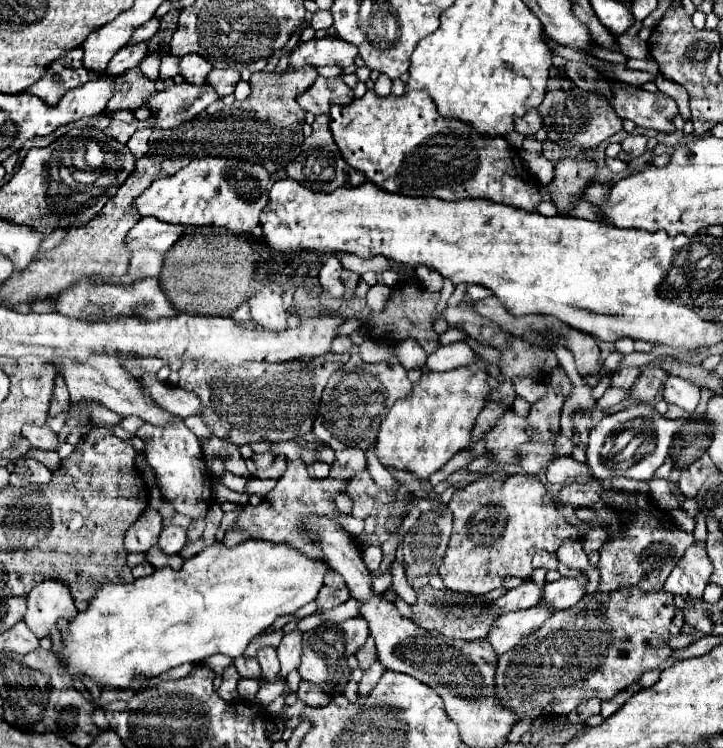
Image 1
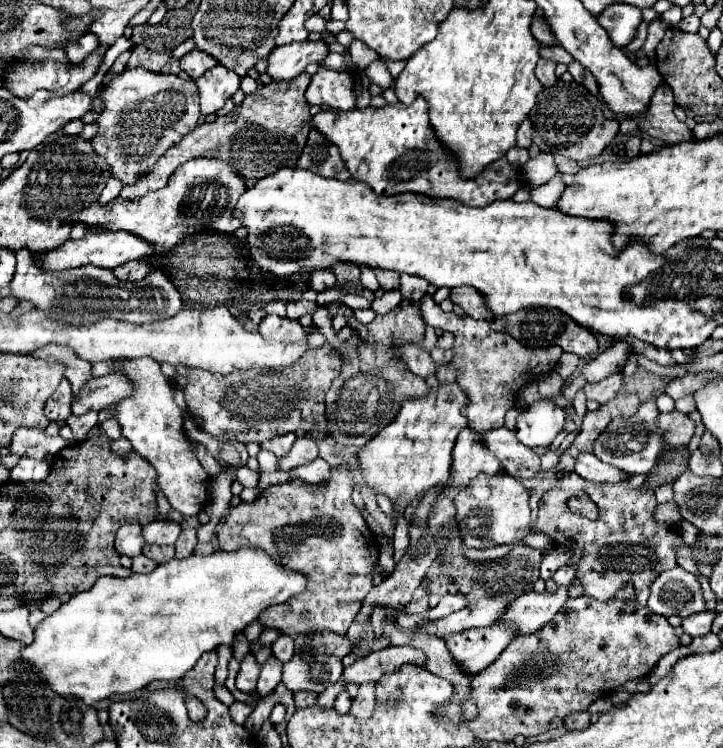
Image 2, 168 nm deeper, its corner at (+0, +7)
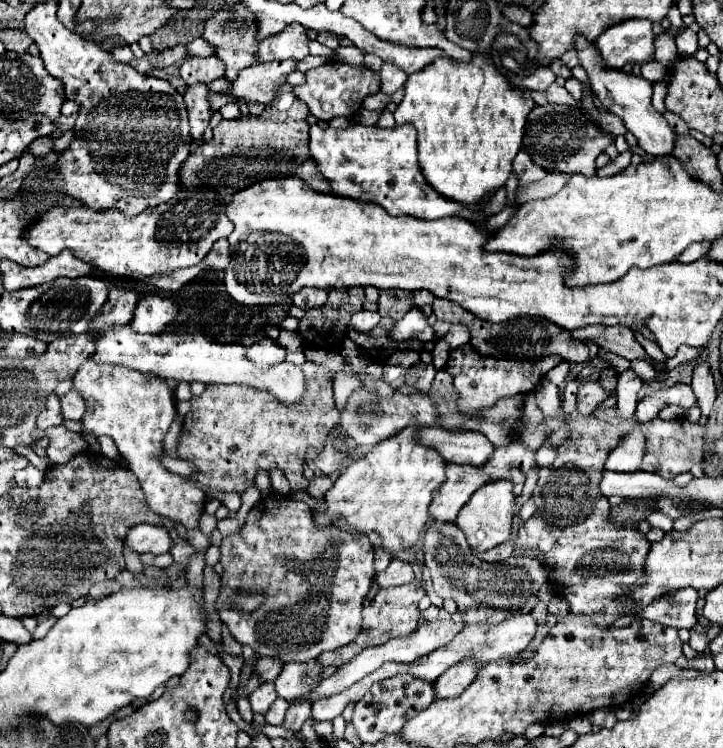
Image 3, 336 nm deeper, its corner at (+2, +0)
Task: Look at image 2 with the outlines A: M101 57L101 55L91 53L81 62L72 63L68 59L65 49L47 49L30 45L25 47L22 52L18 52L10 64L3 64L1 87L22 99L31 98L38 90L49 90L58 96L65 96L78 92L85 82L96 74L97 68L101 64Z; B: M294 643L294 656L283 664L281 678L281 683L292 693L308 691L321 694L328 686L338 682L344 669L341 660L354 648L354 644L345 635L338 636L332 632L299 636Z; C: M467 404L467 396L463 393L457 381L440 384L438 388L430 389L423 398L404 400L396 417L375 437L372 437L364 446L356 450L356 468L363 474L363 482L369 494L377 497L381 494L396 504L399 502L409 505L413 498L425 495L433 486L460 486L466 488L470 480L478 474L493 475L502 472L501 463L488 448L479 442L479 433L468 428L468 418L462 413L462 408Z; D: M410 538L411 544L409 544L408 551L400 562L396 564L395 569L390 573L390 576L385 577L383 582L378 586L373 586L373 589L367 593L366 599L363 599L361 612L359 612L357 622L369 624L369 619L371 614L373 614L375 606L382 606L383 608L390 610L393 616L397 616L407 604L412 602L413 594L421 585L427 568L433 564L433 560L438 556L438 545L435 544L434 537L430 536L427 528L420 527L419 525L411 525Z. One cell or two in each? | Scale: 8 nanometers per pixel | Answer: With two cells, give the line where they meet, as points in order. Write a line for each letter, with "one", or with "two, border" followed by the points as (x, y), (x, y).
A: one
B: one
C: two, border (467, 427), (458, 434), (454, 441), (450, 454), (449, 480)
D: one

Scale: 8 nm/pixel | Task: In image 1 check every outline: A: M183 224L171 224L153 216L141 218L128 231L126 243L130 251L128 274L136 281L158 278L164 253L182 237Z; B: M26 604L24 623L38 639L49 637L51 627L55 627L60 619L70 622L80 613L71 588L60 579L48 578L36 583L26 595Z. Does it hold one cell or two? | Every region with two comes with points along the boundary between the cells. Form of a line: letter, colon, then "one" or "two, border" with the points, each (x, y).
A: two, border (163, 253), (152, 247), (144, 247), (136, 250), (131, 255)
B: one

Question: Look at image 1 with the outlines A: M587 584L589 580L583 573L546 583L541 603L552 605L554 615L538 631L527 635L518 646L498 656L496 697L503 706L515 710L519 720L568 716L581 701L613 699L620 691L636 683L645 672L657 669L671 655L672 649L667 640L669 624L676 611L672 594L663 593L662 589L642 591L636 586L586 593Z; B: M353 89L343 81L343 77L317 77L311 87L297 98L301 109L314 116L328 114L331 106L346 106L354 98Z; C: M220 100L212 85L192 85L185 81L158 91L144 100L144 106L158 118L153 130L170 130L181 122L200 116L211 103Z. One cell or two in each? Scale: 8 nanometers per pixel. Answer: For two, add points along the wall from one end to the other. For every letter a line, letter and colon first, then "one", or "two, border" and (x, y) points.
A: two, border (586, 594), (573, 606), (555, 610)
B: one
C: one

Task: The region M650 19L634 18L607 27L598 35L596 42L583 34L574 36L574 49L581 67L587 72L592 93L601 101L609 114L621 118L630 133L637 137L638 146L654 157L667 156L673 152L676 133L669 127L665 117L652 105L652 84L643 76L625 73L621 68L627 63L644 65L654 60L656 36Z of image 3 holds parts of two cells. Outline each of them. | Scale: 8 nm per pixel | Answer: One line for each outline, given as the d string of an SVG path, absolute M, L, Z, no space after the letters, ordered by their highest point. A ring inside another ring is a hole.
M634 18L607 27L596 39L605 64L621 69L627 63L644 65L654 60L656 36L650 19Z
M583 34L574 36L574 46L572 49L574 49L577 59L581 61L580 66L587 72L592 93L601 101L601 105L607 109L609 114L622 119L628 131L637 137L638 146L654 157L662 157L671 154L671 152L673 152L676 133L669 127L669 123L667 123L665 117L661 113L658 113L652 105L651 81L648 81L647 78L643 76L638 77L637 75L633 75L633 73L625 73L622 69L613 69L613 67L606 66L605 60L603 60L601 53L597 50L596 42L589 41Z

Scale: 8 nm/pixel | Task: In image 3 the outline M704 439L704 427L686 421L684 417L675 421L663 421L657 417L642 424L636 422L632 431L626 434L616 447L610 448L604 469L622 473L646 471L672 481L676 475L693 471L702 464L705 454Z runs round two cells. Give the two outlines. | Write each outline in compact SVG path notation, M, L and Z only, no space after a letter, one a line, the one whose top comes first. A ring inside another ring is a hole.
M659 417L641 424L641 430L646 440L646 452L640 471L660 475L662 479L672 481L676 475L693 471L704 460L704 427L697 423L686 421L685 418L675 421L663 421Z
M636 422L632 431L626 434L616 447L610 448L604 469L622 473L640 471L646 452L645 446L646 440L641 430L641 423Z

